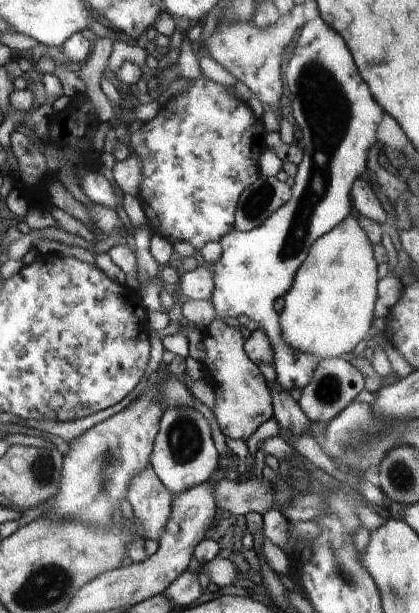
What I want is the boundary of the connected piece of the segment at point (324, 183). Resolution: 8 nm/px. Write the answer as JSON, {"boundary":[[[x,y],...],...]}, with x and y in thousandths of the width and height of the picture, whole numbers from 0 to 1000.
{"boundary":[[[754,26],[749,33],[740,33],[721,42],[697,95],[678,121],[683,122],[683,144],[695,153],[687,168],[697,173],[706,202],[721,212],[718,232],[726,258],[709,269],[706,297],[695,305],[687,330],[668,336],[625,369],[594,378],[549,375],[523,393],[530,401],[530,419],[513,431],[499,431],[506,454],[511,454],[508,483],[501,483],[499,489],[508,493],[520,520],[532,522],[549,515],[549,519],[606,524],[618,529],[616,535],[644,555],[644,564],[654,574],[649,597],[659,602],[663,630],[668,630],[668,636],[695,639],[702,633],[723,636],[735,628],[766,584],[749,584],[745,577],[730,577],[730,574],[706,574],[702,568],[683,564],[683,558],[673,555],[673,545],[668,545],[666,512],[654,502],[654,494],[663,486],[678,485],[697,468],[702,450],[735,419],[749,395],[845,347],[838,331],[838,305],[850,290],[878,284],[881,245],[902,230],[897,215],[902,215],[916,183],[893,166],[874,134],[864,134],[821,65],[788,42],[778,42],[778,36],[764,26]]]}

